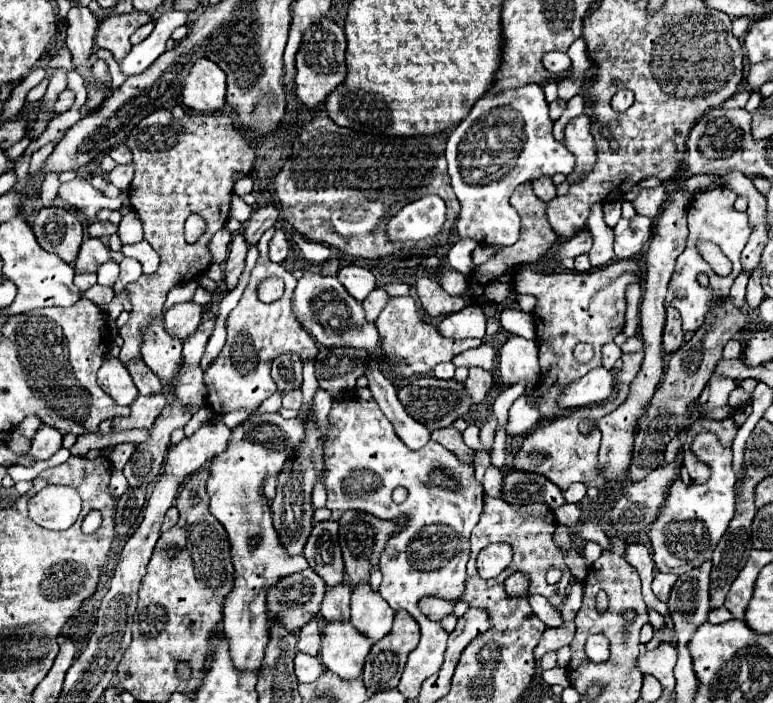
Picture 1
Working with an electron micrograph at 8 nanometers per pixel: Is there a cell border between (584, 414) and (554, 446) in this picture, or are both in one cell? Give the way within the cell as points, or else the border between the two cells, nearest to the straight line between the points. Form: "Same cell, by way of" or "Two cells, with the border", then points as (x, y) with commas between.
Same cell, by way of (552, 440)

